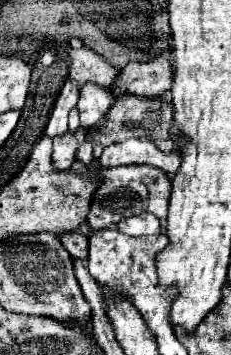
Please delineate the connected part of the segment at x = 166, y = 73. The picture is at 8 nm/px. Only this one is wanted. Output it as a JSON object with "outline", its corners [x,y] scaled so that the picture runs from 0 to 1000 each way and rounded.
{"outline":[[[736,149],[684,155],[667,172],[580,172],[519,194],[502,228],[476,245],[494,273],[684,273],[745,245],[753,223],[753,183]]]}

